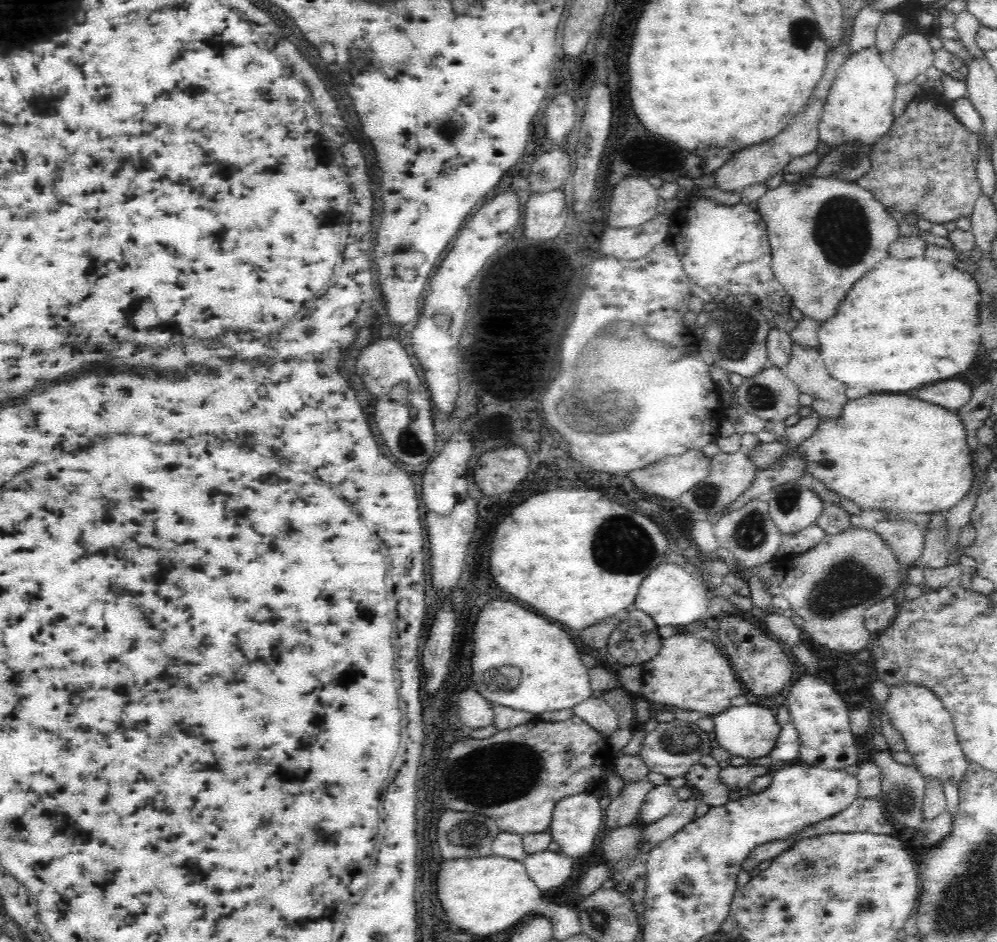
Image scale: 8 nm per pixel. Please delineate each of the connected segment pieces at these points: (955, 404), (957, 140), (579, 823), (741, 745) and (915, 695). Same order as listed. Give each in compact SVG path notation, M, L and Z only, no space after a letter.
M948 379L942 382L934 382L934 384L926 384L918 390L914 390L914 396L925 402L959 410L970 401L971 390L966 382Z
M936 91L923 93L908 102L904 112L895 118L893 132L869 150L870 168L857 179L860 186L871 188L875 197L888 208L901 213L915 211L931 223L955 222L963 216L970 217L981 193L976 167L978 141L976 135L960 122L951 106L952 101L937 97Z
M580 793L560 800L553 810L553 821L549 833L554 842L559 843L562 853L569 858L577 859L587 856L594 850L596 838L605 822L605 811L601 807L598 796L594 793Z
M758 703L730 707L726 712L716 715L712 719L715 724L718 745L731 754L743 756L747 760L770 756L781 733L780 722L778 722L774 710L758 705Z
M898 682L888 686L881 706L890 724L904 737L905 748L921 773L925 777L953 779L958 783L966 772L968 758L959 745L952 715L943 700L923 682Z

